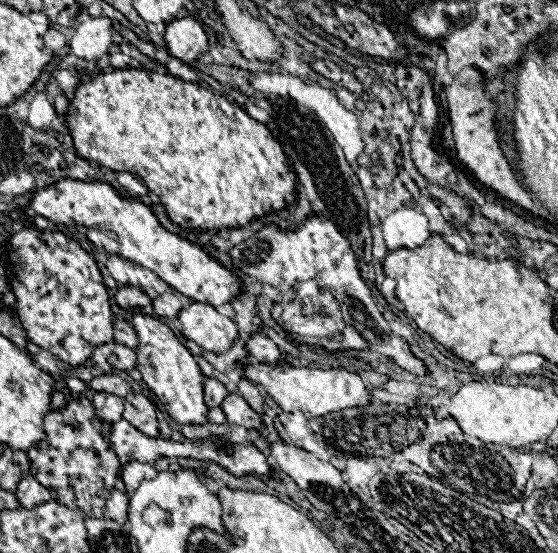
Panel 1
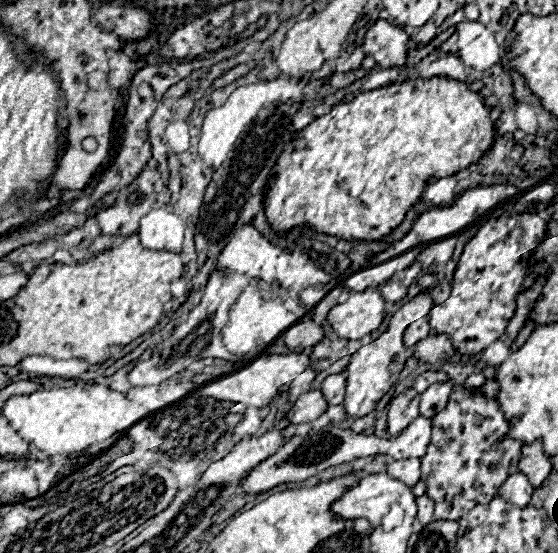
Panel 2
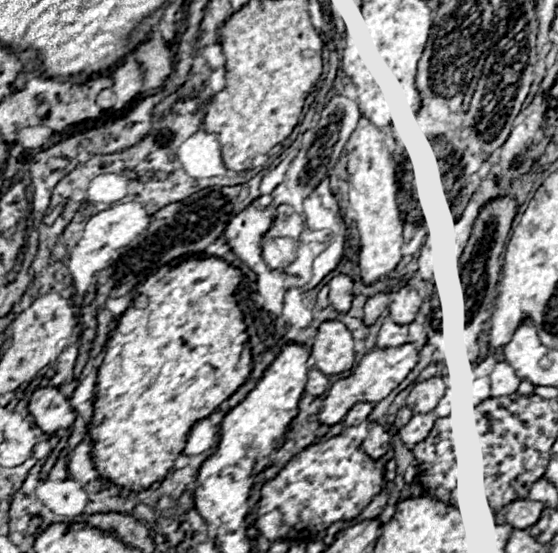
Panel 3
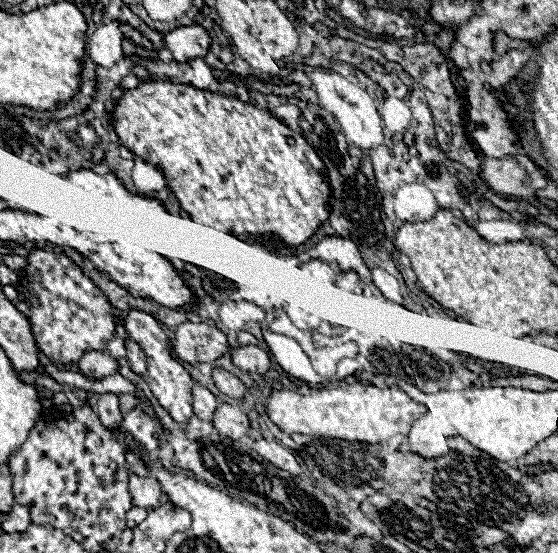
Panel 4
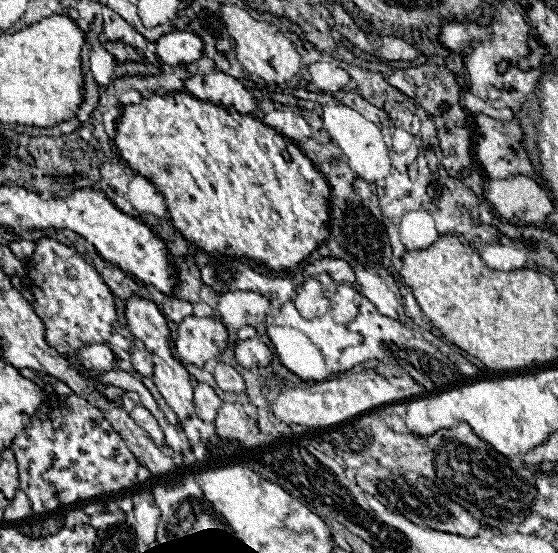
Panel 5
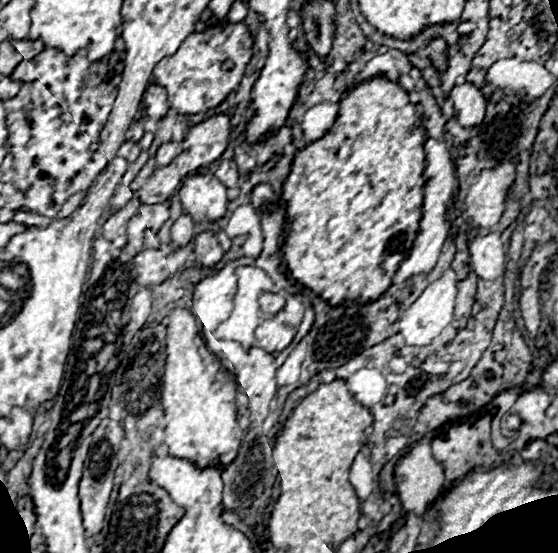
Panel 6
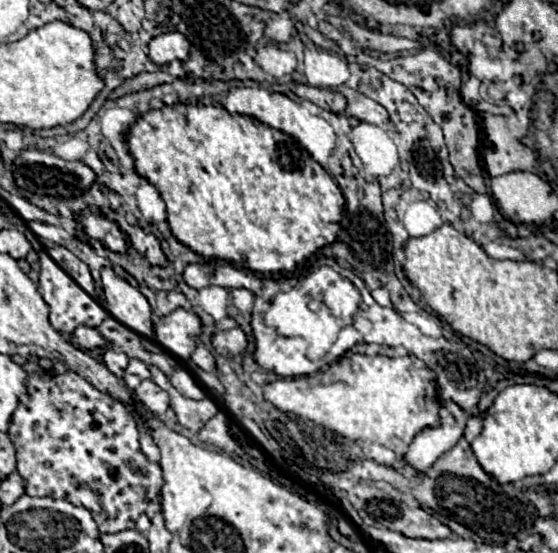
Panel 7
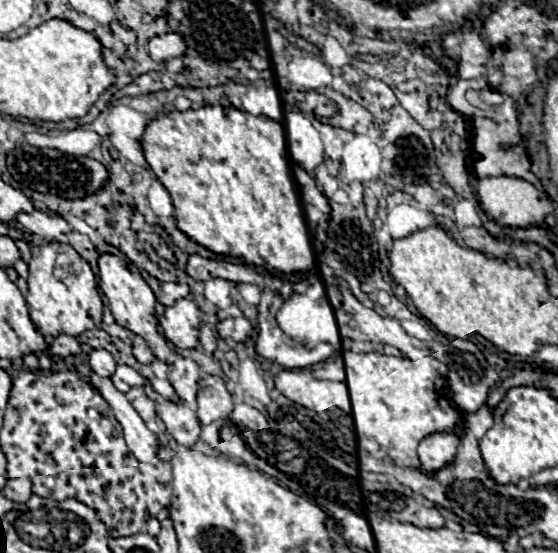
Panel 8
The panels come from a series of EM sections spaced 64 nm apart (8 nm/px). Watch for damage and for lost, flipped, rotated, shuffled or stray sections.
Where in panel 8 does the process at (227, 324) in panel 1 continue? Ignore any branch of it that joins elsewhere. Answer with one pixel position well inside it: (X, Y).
(180, 323)

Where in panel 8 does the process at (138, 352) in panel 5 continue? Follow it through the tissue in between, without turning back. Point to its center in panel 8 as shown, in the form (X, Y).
(143, 354)

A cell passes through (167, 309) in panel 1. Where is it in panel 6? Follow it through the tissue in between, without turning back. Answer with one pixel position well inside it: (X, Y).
(227, 173)

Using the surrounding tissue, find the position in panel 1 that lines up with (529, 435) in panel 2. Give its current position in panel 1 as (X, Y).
(15, 438)

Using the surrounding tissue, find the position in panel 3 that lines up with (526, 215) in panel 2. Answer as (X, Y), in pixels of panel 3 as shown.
(260, 528)

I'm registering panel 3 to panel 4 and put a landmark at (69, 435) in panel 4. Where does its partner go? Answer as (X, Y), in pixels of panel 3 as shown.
(436, 465)

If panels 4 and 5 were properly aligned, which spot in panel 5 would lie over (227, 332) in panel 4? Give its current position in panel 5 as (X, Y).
(231, 328)

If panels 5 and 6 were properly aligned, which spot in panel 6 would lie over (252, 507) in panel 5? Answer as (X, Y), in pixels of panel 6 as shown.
(41, 331)

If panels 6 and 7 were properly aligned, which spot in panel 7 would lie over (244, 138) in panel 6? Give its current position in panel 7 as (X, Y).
(139, 277)

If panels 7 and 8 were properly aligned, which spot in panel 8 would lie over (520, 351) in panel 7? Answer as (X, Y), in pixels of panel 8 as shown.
(522, 348)

